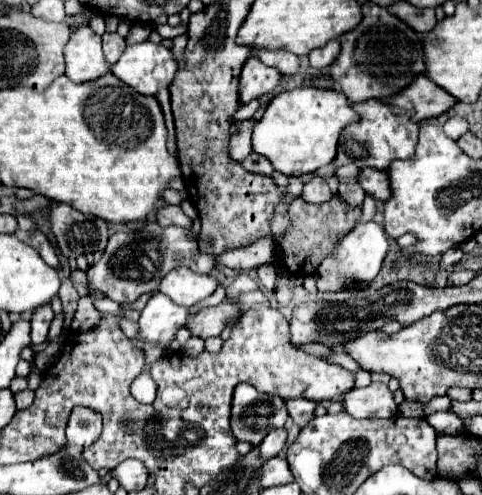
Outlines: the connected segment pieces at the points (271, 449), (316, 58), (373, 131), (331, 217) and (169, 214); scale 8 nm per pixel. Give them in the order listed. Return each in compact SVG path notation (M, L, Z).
M275 429L275 431L271 431L271 433L263 439L263 443L259 445L261 457L265 457L265 459L275 457L275 455L285 447L285 441L287 441L287 431L285 431L285 429Z
M331 39L325 47L319 47L319 49L315 49L315 51L309 53L309 63L315 69L325 69L325 67L329 67L337 59L339 51L341 51L339 41Z
M371 99L371 103L353 103L351 107L359 115L359 123L347 125L341 131L339 145L337 145L337 157L333 161L337 167L353 163L357 167L375 167L383 171L395 159L413 157L419 125L411 121L411 113L397 109L393 105L387 105L383 101L375 101L375 99Z
M335 195L331 201L323 205L313 205L305 203L301 197L297 197L289 205L289 217L291 217L291 227L285 233L283 243L279 243L279 255L283 259L283 269L289 271L293 277L307 277L315 275L319 263L333 253L335 245L339 245L341 237L347 235L355 225L361 215L361 209L351 209L339 201Z
M163 205L157 209L157 223L167 225L179 225L179 227L191 227L191 219L181 211L179 205Z

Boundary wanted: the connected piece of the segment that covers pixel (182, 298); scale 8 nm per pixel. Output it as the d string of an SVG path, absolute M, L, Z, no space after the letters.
M177 267L161 279L159 291L169 295L177 305L193 307L201 299L209 297L217 289L217 285L217 279L211 275L195 273L189 267Z

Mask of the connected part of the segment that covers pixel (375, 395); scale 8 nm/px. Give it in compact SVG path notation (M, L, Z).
M371 383L363 389L351 389L341 399L343 411L355 419L379 417L389 419L397 415L397 405L393 401L393 393L383 383Z

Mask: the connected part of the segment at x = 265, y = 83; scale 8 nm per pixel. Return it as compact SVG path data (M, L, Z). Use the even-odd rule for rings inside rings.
M247 59L241 75L239 75L239 99L241 105L249 103L251 99L257 99L265 93L271 93L277 85L281 75L273 67L265 67L259 59Z

